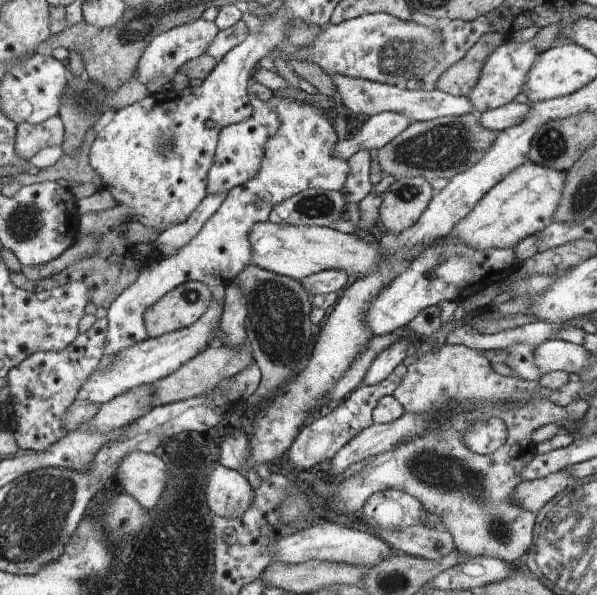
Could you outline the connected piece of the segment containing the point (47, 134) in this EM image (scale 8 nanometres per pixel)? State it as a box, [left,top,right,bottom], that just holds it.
[16,115,63,160]

